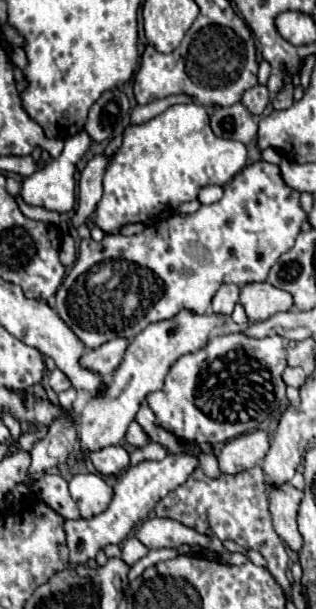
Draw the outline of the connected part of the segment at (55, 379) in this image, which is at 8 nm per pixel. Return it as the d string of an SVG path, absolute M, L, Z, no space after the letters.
M57 368L57 370L53 370L53 372L51 372L49 386L51 386L55 392L63 392L63 390L71 388L71 382L69 382L69 378L67 378L67 376Z

